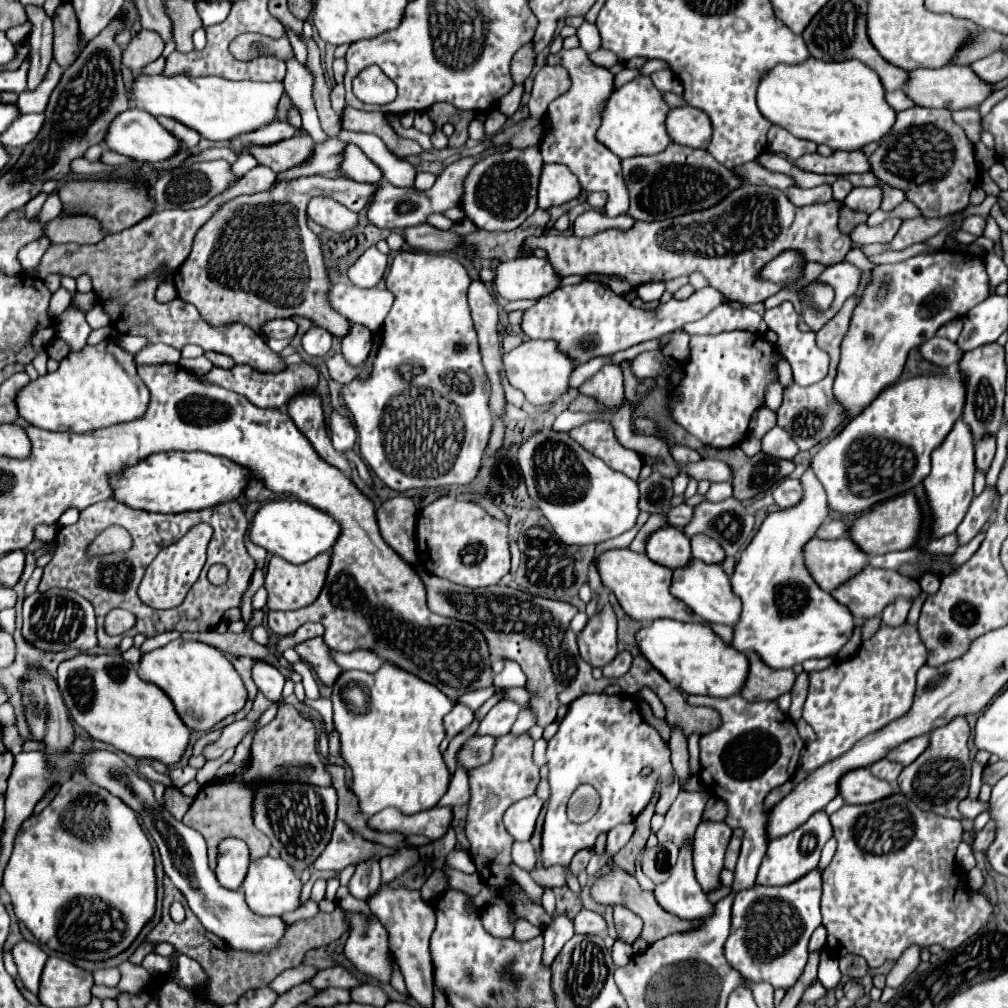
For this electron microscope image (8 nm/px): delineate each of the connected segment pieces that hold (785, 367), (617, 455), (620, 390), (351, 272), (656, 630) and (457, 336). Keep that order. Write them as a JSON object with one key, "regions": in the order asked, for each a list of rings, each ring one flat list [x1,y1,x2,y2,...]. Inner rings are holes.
{"regions":[[[777,350,777,352,780,355,780,363,778,363,779,382,785,389,793,383,793,374,786,358,780,351]],[[592,419,580,427,570,429,568,435,576,443,580,443,586,451,600,457,608,467,622,471,634,481,638,479,640,467,642,467,642,455,634,449,620,445,610,421]],[[606,363,578,391,584,393,584,395,596,397,600,403,604,403,608,407,620,405,622,399,624,399,624,385,622,385,622,369,620,369,620,365]],[[370,247,350,269,348,269,348,277,356,287,362,289,372,289,376,287,382,277,384,271,388,267,388,257,382,255,376,247]],[[660,619,636,633,642,655,680,691,688,695,732,697,738,695,748,679,748,657,724,643,706,623,682,623]],[[400,251,390,265,390,271,386,275,386,285,394,293,394,305,392,305,386,321,384,321,384,327,382,327,382,341,380,341,380,349,378,349,378,355,376,355,376,361,374,361,374,369,372,369,370,377,366,381,354,379,352,383,342,387,344,405,352,413,352,419,354,419,356,431,358,431,360,455,366,461,366,465,374,471,374,475,380,477,388,487,392,487,396,491,440,489,440,487,468,485,468,483,472,483,472,479,476,477,476,473,480,469,480,461,484,457,484,451,486,451,486,445,488,445,488,439,490,439,490,431,492,431,490,379,488,379,488,375,484,371,484,365,482,365,482,355,480,355,480,349,478,349,478,335,476,335,476,329,472,325,470,309,468,309,468,301,466,301,470,275,464,269,464,265,458,259,448,257,448,253,438,255,438,253,420,253,420,251],[454,343,464,343,466,351,456,353]]]}

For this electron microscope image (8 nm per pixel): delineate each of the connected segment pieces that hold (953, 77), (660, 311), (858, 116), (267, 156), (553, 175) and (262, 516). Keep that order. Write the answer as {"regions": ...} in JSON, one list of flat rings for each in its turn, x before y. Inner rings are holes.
{"regions":[[[946,65,940,69,914,69,908,75,910,79,908,79,906,95,914,99,916,105,922,107,940,107,950,111,978,107,994,91,992,83,986,83,980,77,976,77,976,73,966,65]],[[582,281,578,285,566,285,552,291,546,297,536,299,536,303,524,311,524,333,530,339,554,339,560,349,572,353,576,363,584,363,596,355,612,355,616,351,628,349,636,343,662,337,682,325,702,319,712,309,724,303,724,295,712,287,694,291,688,299,670,299,658,305,654,311,634,309,628,301,612,291,604,291,598,283]],[[810,57,804,65,778,65,760,81,756,101,764,117,768,117,774,125,788,129,800,139,808,139,818,145,824,143,834,151,858,151,868,143,876,143,886,137,896,123,896,111,886,101,886,91,880,77,856,59,828,63]],[[294,135,274,145,250,145,248,153,256,157,260,165,266,165,278,173,304,163,312,155,312,147,314,141,310,135]],[[544,165,540,175,538,201,540,209,560,207,578,199,582,193,582,185,578,177,566,165]],[[296,499,264,503,254,513,250,527,248,527,248,537,254,545,260,545,268,553,278,555,296,565,310,561,312,557,316,557,322,551,330,551,338,533,340,533,340,527,336,525,336,521,330,515,322,513,320,509,314,509,308,503,296,501]]]}

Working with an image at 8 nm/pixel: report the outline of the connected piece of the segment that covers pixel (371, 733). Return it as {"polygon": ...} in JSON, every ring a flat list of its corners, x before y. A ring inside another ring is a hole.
{"polygon":[[384,661,376,673,342,671,336,683,332,685,330,699,334,703,334,725,340,731,342,757,352,767,352,791,360,801,362,813,370,817,380,809,396,807,402,813,412,815,424,809,432,809,448,789,448,769,442,761,438,745,444,739,442,719,452,709,452,701,444,697,444,693,440,693,440,689,436,689,432,683,422,681,414,673,408,673,390,661],[354,687,362,687,366,693,368,709,364,713,354,713,348,707,348,693]]}

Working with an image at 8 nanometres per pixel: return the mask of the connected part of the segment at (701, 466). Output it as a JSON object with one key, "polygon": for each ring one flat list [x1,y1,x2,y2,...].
{"polygon":[[702,459,696,465,688,465,688,469,680,469,692,475,696,481,698,479,708,479,708,481,732,481,732,467,726,465,724,461,716,459]]}

